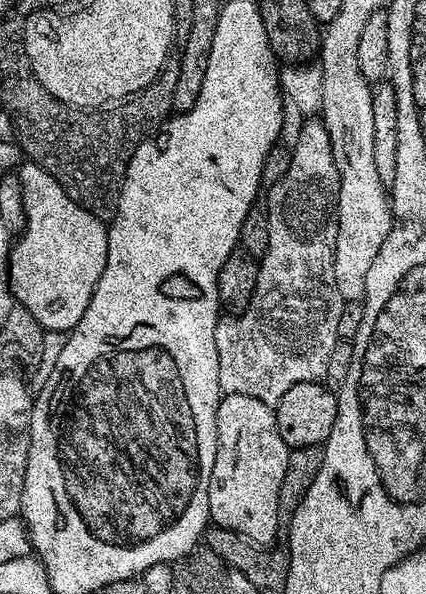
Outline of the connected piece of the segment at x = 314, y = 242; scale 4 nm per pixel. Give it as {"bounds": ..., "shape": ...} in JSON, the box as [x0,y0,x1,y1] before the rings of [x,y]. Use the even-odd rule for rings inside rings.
{"bounds":[215,121,343,405],"shape":[[[305,121],[298,144],[291,150],[287,173],[268,188],[269,221],[273,225],[281,223],[281,231],[274,230],[267,241],[255,293],[245,311],[217,320],[215,349],[219,349],[219,385],[224,394],[246,395],[276,405],[291,385],[324,380],[331,349],[335,349],[339,341],[339,313],[343,302],[335,285],[333,268],[337,236],[335,208],[340,183],[341,170],[337,168],[324,123]]]}

